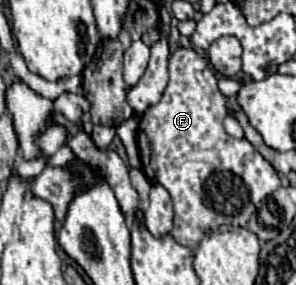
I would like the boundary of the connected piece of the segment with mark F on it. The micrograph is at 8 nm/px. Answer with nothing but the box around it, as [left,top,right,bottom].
[138,48,280,250]

